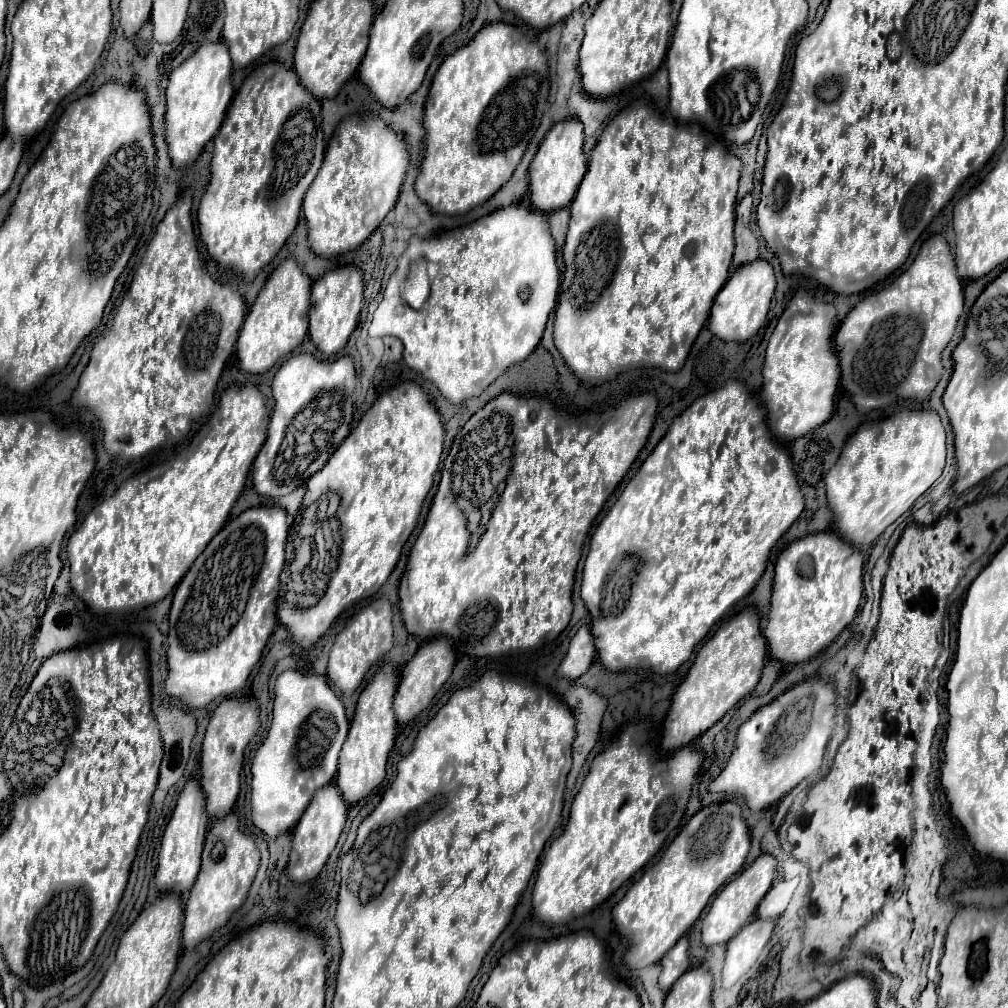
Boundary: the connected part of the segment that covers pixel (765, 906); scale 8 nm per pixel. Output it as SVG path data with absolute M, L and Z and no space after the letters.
M779 881L775 883L769 893L763 897L763 901L759 903L759 909L757 909L757 917L759 919L777 919L789 905L791 901L791 895L793 895L795 887L787 881Z

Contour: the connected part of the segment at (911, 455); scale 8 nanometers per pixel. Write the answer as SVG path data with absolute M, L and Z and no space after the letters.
M899 409L883 421L861 425L845 441L841 459L825 477L827 505L839 535L855 547L871 547L939 479L945 467L945 445L945 427L935 411Z

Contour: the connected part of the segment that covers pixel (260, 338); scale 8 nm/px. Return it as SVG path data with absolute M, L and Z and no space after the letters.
M293 257L285 259L259 291L237 339L239 367L247 373L267 373L281 357L289 355L307 335L307 311L313 281L299 269Z

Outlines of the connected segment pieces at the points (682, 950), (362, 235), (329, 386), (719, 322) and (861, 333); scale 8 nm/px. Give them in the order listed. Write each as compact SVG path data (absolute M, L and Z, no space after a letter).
M681 937L661 959L661 975L659 975L659 987L661 991L669 991L671 985L687 971L689 957L687 957L687 937Z
M343 119L325 151L325 163L303 199L311 249L319 257L357 249L395 207L407 165L405 139L399 139L381 119Z
M297 353L291 355L275 373L273 379L273 399L275 407L267 427L267 439L253 461L253 485L255 491L267 499L279 499L289 495L293 489L303 485L311 475L315 475L329 459L329 455L339 447L339 443L349 435L353 419L353 389L357 377L353 359L343 355L335 361L317 361L313 355Z
M757 259L755 263L747 263L739 267L715 297L709 317L709 331L723 341L751 339L767 319L773 291L775 291L775 273L767 261Z
M943 235L929 237L915 261L889 287L859 301L835 333L841 387L859 413L901 399L927 399L943 373L941 351L963 313L963 285Z

